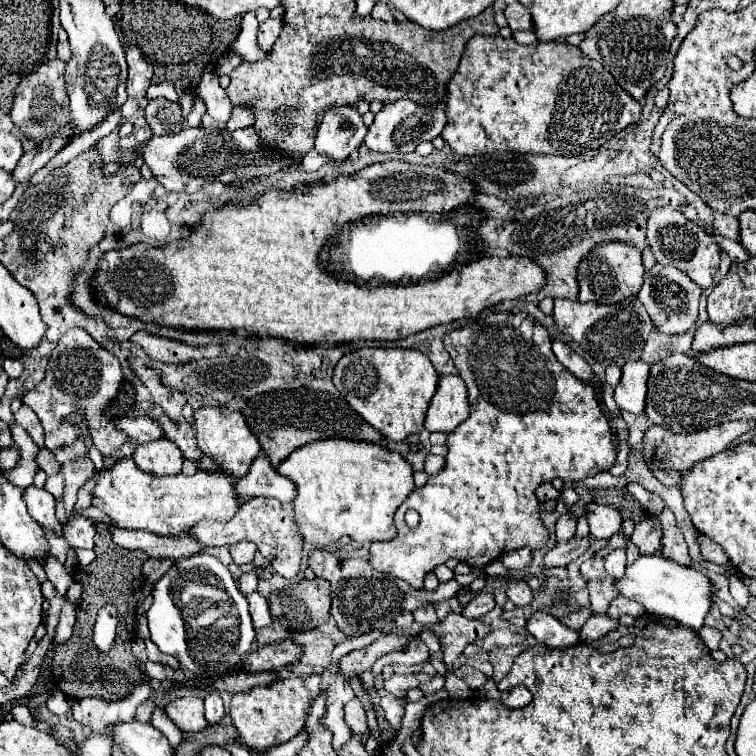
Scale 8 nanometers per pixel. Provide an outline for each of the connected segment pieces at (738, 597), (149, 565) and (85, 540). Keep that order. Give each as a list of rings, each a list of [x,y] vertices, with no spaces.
[[[732,574],[729,577],[729,591],[733,595],[733,599],[742,607],[748,605],[750,593],[747,587]]]
[[[149,558],[149,560],[145,562],[145,566],[143,566],[143,574],[145,574],[147,582],[149,582],[149,584],[153,584],[153,580],[161,578],[161,574],[163,574],[165,570],[169,570],[169,566],[171,566],[171,564],[173,564],[173,560],[171,560],[171,558],[161,558],[161,560]]]
[[[71,518],[71,524],[65,526],[65,540],[71,548],[93,548],[93,536],[95,536],[97,524],[87,518]]]

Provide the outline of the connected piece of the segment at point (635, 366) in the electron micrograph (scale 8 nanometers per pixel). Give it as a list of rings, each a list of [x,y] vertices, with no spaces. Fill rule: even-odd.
[[[635,360],[633,364],[625,364],[621,368],[621,380],[615,386],[615,402],[625,412],[643,412],[645,394],[647,394],[647,378],[649,364],[643,360]]]

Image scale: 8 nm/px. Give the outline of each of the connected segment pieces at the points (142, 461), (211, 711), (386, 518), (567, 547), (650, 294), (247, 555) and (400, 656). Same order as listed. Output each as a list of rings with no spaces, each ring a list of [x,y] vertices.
[[[167,438],[153,440],[147,444],[139,444],[133,454],[135,464],[155,476],[169,476],[179,474],[183,464],[181,450]]]
[[[209,688],[209,694],[205,698],[205,720],[209,724],[219,724],[221,718],[225,716],[225,708],[223,708],[223,700],[219,696],[217,690]]]
[[[319,440],[297,448],[289,458],[285,458],[277,472],[289,476],[297,484],[297,498],[295,502],[295,522],[305,542],[315,546],[327,546],[341,536],[351,536],[355,542],[385,542],[395,538],[397,528],[393,524],[393,516],[397,508],[405,502],[405,498],[413,492],[413,468],[411,464],[399,454],[379,444],[367,442],[353,442],[353,440]]]
[[[589,536],[585,538],[573,538],[567,542],[559,542],[555,548],[551,548],[545,554],[545,566],[567,566],[571,560],[581,556],[589,548]]]
[[[655,264],[653,268],[649,268],[645,272],[645,282],[637,294],[637,298],[641,300],[641,304],[647,310],[649,318],[653,320],[655,328],[659,332],[665,332],[671,336],[683,334],[695,324],[699,296],[701,296],[701,288],[693,280],[689,280],[689,276],[685,276],[685,272],[681,272],[679,268],[673,268],[673,266],[663,266],[663,264]]]
[[[239,542],[239,544],[229,546],[229,550],[235,564],[249,564],[257,552],[257,546],[253,542]]]
[[[413,638],[405,648],[385,654],[381,656],[375,664],[373,664],[373,672],[379,674],[383,670],[383,666],[387,664],[423,664],[427,662],[427,646],[423,644],[421,638]]]

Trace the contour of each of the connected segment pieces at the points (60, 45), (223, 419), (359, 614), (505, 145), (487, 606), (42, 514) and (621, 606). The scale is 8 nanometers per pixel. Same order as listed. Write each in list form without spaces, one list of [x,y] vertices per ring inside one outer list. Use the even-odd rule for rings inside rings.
[[[61,30],[59,32],[59,42],[57,42],[57,56],[59,60],[67,62],[71,58],[71,52],[69,52],[69,42],[67,42],[67,32]]]
[[[199,408],[195,410],[195,430],[197,430],[197,442],[205,456],[213,458],[221,470],[231,474],[233,478],[245,476],[251,462],[261,452],[261,446],[257,438],[253,436],[251,428],[245,424],[245,418],[239,410],[227,410],[227,408]]]
[[[313,550],[309,556],[309,566],[319,578],[329,580],[331,584],[331,616],[337,622],[337,628],[347,636],[361,636],[373,630],[383,630],[383,626],[391,624],[401,612],[413,612],[421,606],[441,602],[447,598],[453,598],[459,592],[459,584],[455,580],[449,580],[445,584],[439,584],[435,592],[417,590],[405,584],[403,580],[397,580],[393,576],[385,576],[383,572],[377,572],[369,560],[363,558],[337,558],[335,554],[329,554],[325,550]]]
[[[477,34],[465,44],[459,68],[449,82],[447,128],[441,138],[461,156],[493,150],[581,154],[597,150],[639,116],[641,106],[577,46],[565,42],[521,46],[499,34]]]
[[[477,594],[463,610],[461,614],[465,614],[467,618],[481,618],[485,616],[489,610],[493,610],[495,606],[495,600],[491,594]]]
[[[37,486],[25,488],[23,500],[27,504],[29,514],[47,530],[51,530],[57,536],[63,536],[63,524],[55,516],[55,498],[45,490]]]
[[[617,596],[617,598],[611,602],[607,614],[609,614],[609,618],[615,618],[615,620],[617,620],[621,614],[631,614],[633,618],[639,618],[641,614],[645,614],[645,610],[641,608],[641,604],[633,602],[633,600],[625,598],[625,596]]]

